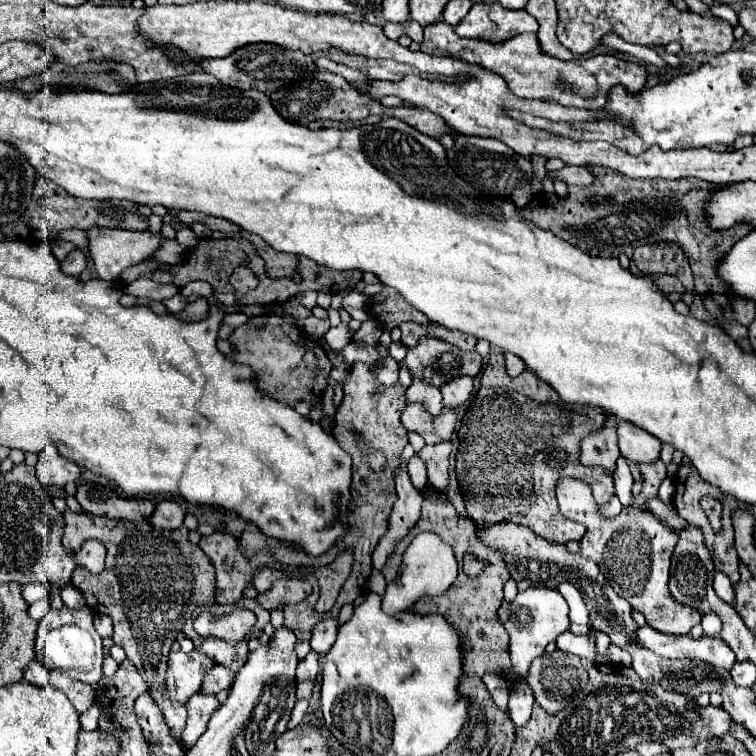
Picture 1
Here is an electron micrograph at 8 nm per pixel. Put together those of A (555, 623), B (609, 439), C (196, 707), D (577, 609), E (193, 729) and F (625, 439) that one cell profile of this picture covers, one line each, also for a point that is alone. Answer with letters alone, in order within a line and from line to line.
A
B
C E
D
F

